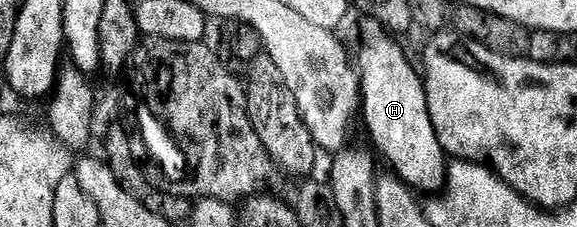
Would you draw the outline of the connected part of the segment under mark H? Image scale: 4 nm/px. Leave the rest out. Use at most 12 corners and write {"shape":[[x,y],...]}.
{"shape":[[362,23],[361,121],[394,176],[438,194],[449,158],[420,70]]}

